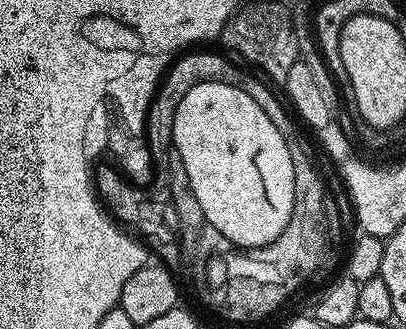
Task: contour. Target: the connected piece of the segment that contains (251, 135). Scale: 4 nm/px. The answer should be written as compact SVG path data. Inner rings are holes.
M205 81L201 85L193 85L189 93L185 93L185 98L181 100L181 105L177 105L177 117L173 117L173 141L175 142L173 151L183 162L183 171L187 174L187 183L191 186L191 195L195 198L195 203L199 206L202 217L213 229L217 229L236 248L250 249L252 247L263 247L269 245L289 225L293 205L295 204L295 173L293 160L286 148L285 138L277 131L273 122L265 115L264 110L257 105L257 101L245 93L245 89L237 89L228 83L218 83L217 81Z

